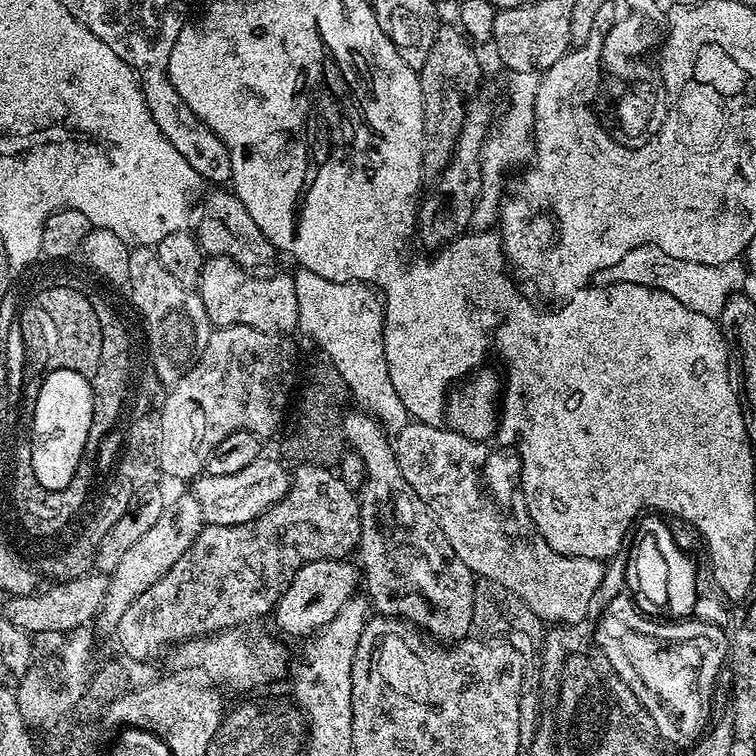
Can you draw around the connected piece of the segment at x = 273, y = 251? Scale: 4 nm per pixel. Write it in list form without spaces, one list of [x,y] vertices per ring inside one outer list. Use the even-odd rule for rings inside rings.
[[[212,190],[212,193],[208,197],[206,196],[203,197],[204,204],[202,200],[194,216],[194,235],[205,257],[225,256],[230,258],[239,268],[267,269],[264,267],[275,256],[278,256],[278,249],[269,242],[266,234],[262,234],[262,230],[258,230],[258,222],[254,222],[254,218],[250,218],[250,210],[246,210],[246,206],[242,206],[235,191]]]

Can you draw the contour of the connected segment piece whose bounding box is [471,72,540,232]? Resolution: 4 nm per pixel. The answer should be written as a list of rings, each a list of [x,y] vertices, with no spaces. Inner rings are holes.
[[[535,72],[516,73],[507,77],[508,80],[508,109],[504,117],[499,117],[498,123],[489,131],[484,140],[480,165],[482,166],[482,186],[474,206],[471,227],[478,232],[489,231],[490,226],[497,223],[500,214],[500,201],[506,195],[506,180],[504,175],[511,170],[512,164],[527,165],[534,156],[534,102],[540,97],[538,86],[540,76]],[[500,124],[500,125],[499,125]],[[528,160],[528,161],[527,161]]]

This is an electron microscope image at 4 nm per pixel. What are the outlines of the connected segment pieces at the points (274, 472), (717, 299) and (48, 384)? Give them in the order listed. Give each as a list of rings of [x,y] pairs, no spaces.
[[[267,458],[255,460],[250,462],[250,466],[238,470],[238,474],[201,475],[195,481],[194,495],[204,511],[207,523],[234,526],[242,522],[250,522],[261,516],[267,508],[277,504],[288,493],[290,472],[289,469],[283,468],[285,465],[279,459],[276,460],[267,460]]]
[[[643,244],[632,248],[622,262],[602,270],[594,277],[597,285],[602,284],[637,284],[647,288],[657,288],[682,302],[682,306],[690,306],[698,314],[719,317],[722,306],[736,292],[745,291],[744,283],[750,279],[745,265],[739,259],[725,264],[699,264],[686,262],[682,258],[670,258],[666,250],[658,250],[656,244]]]
[[[54,370],[40,382],[40,393],[32,415],[32,468],[34,476],[48,491],[70,486],[74,470],[84,457],[92,417],[92,386],[89,377],[74,370]]]

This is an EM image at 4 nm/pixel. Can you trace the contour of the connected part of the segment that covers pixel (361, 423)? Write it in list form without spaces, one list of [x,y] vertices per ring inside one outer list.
[[[363,410],[345,411],[343,414],[344,438],[347,447],[360,455],[364,463],[364,484],[358,490],[360,502],[360,542],[358,545],[359,567],[362,569],[362,584],[371,607],[381,617],[409,620],[424,632],[429,632],[436,642],[459,642],[473,631],[474,586],[477,577],[468,569],[466,562],[454,554],[454,546],[442,534],[431,510],[414,494],[410,482],[402,478],[398,470],[393,441],[386,435],[383,426]]]

